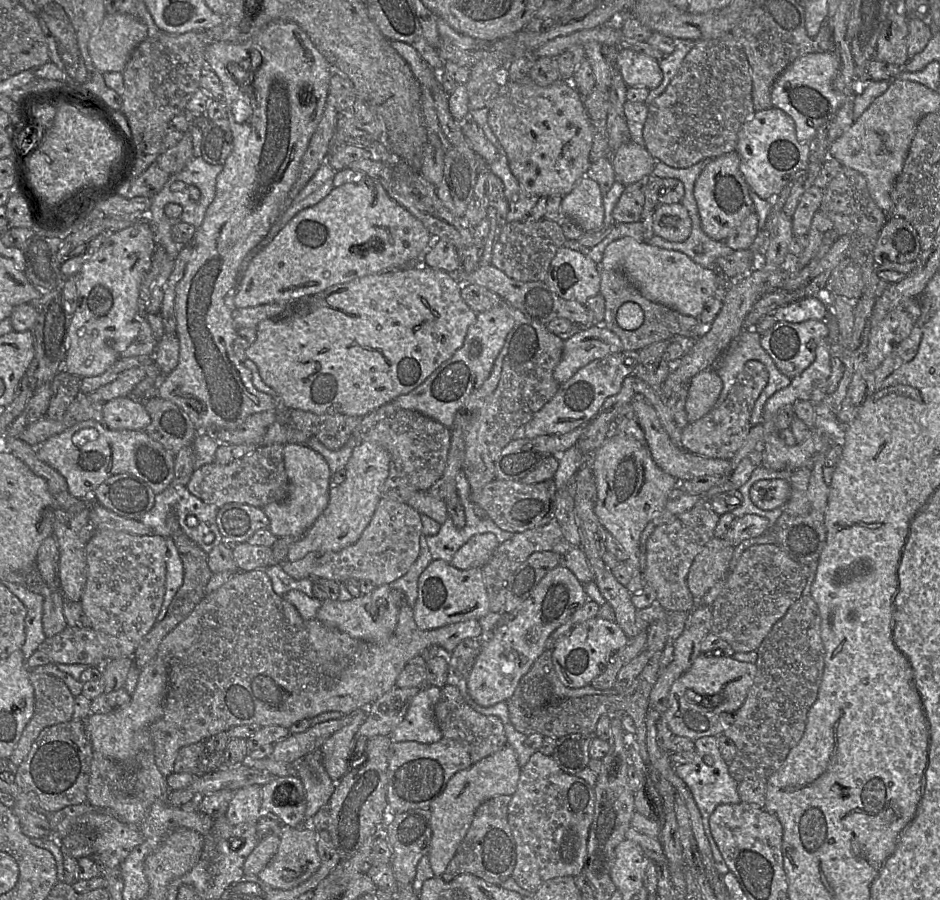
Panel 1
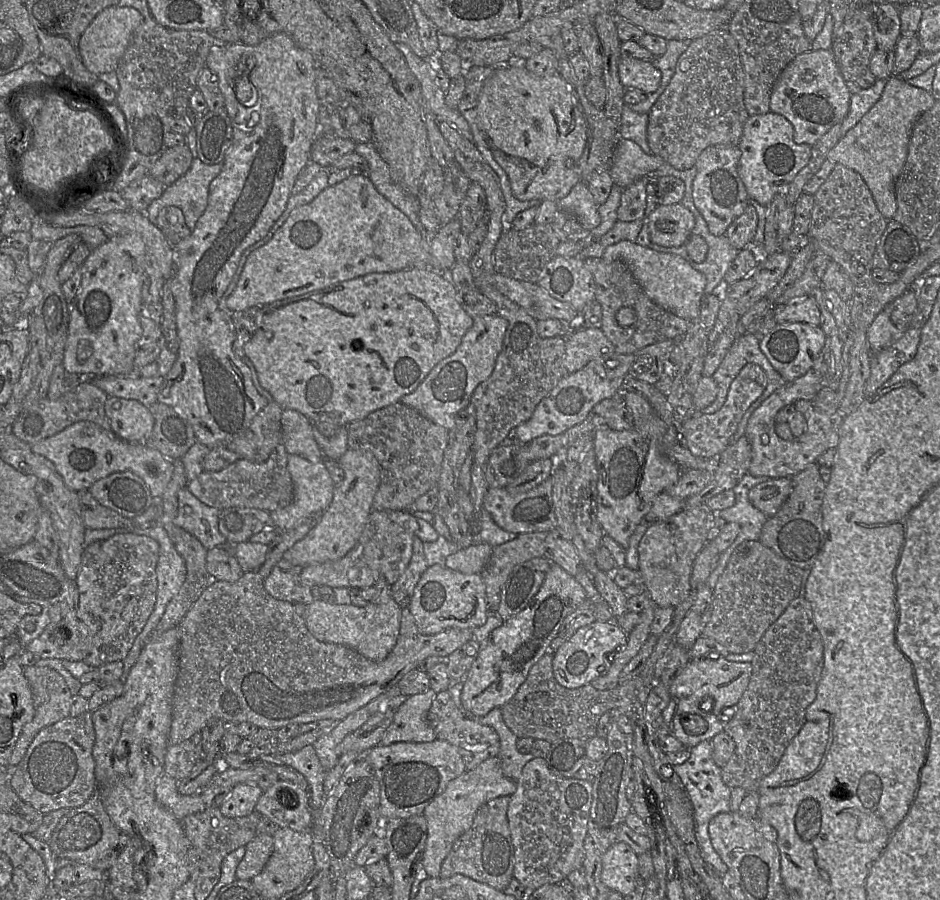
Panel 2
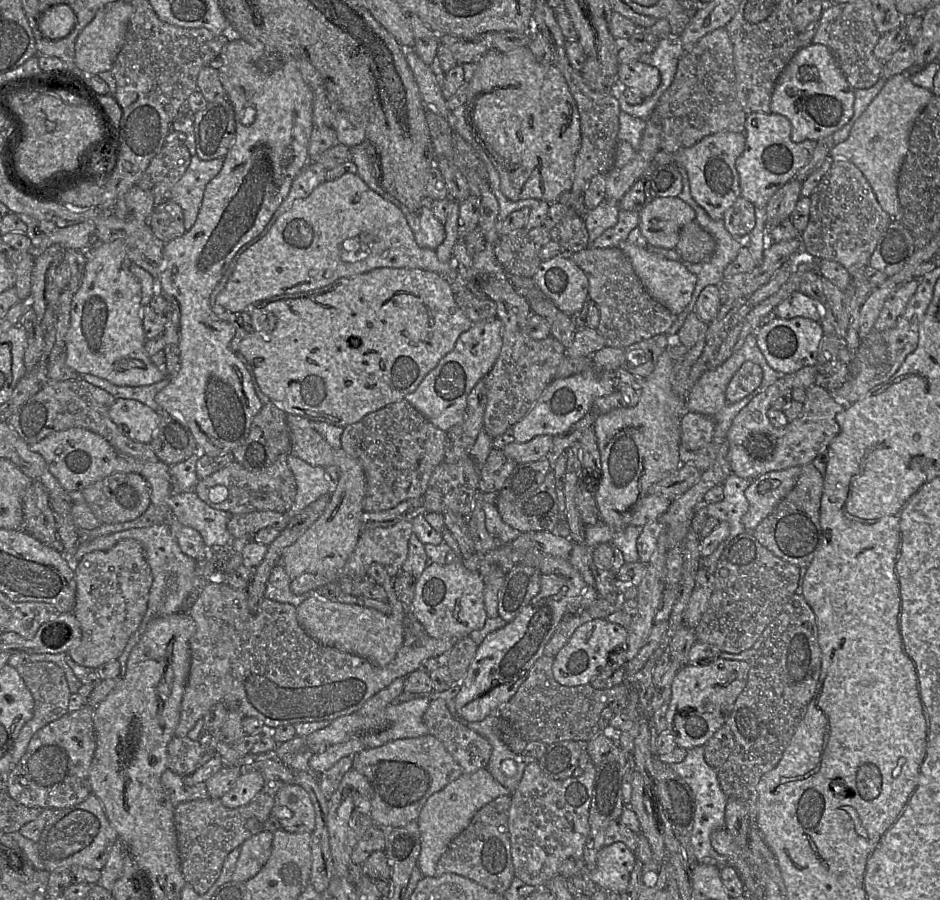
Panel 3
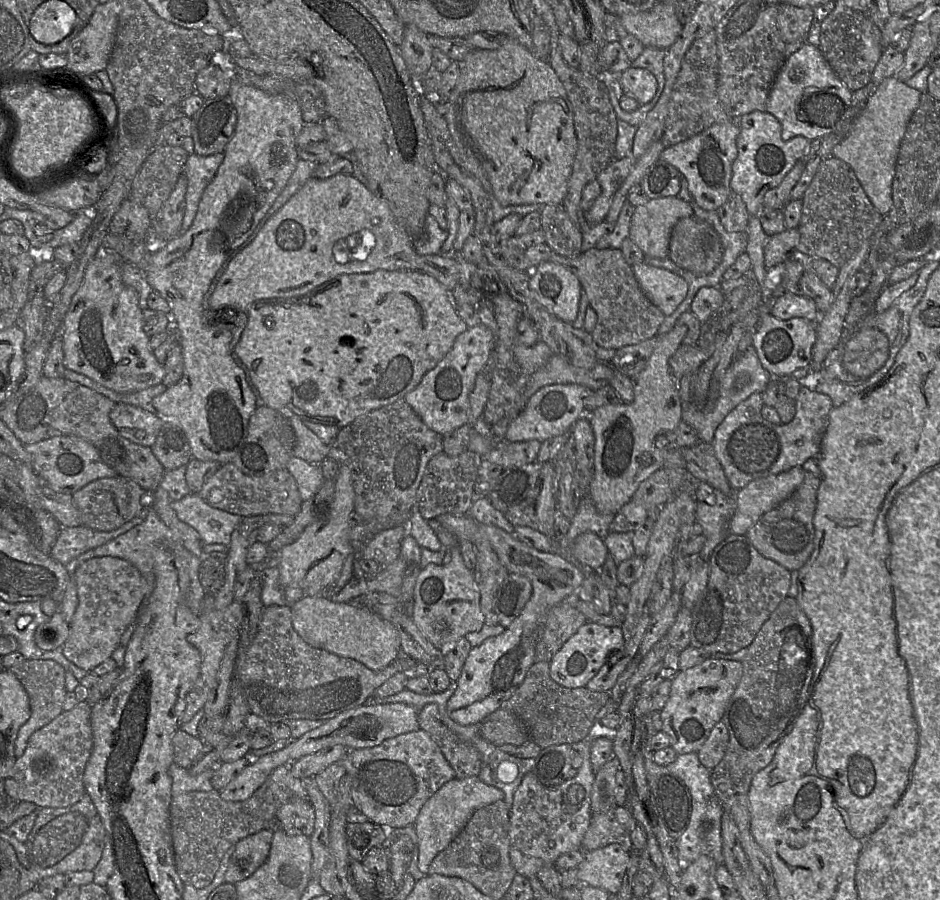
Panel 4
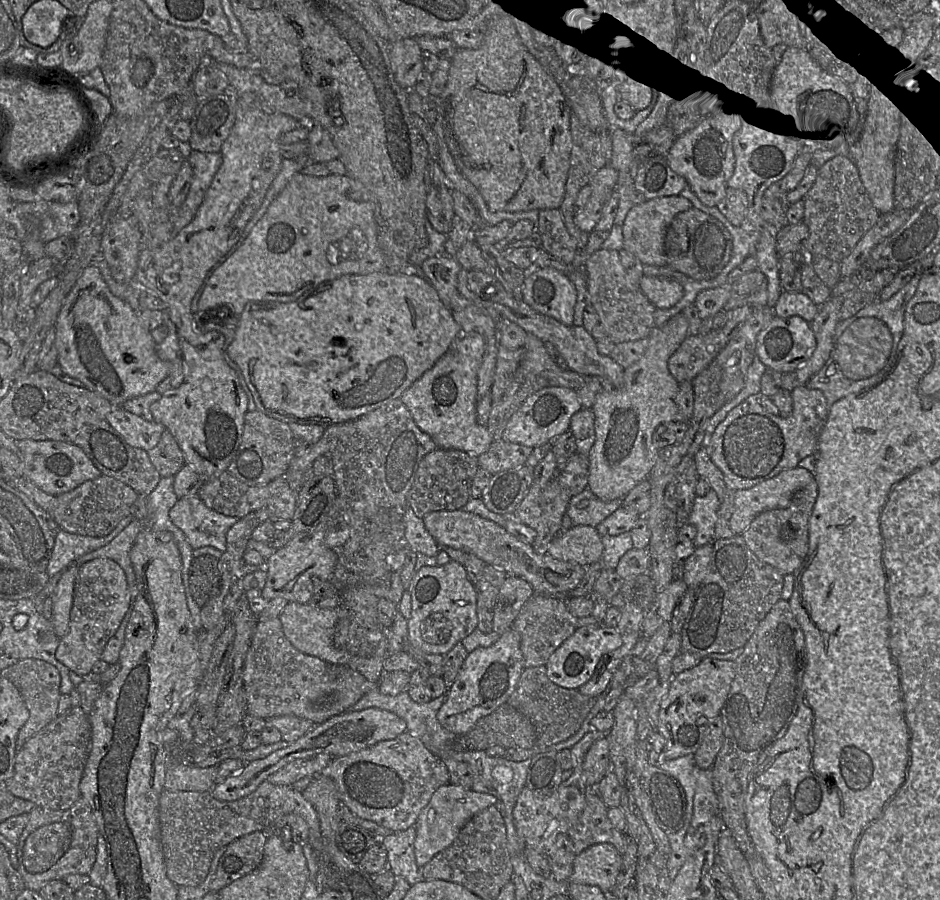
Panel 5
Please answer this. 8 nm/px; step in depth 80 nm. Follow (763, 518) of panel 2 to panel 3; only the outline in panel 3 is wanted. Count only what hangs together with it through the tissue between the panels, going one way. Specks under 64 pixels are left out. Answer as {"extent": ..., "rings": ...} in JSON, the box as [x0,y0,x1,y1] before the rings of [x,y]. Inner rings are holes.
{"extent":[701,474,751,538],"rings":[[[731,474],[721,485],[724,492],[724,498],[721,502],[706,504],[703,501],[701,503],[701,505],[705,505],[708,517],[729,524],[729,538],[734,538],[745,532],[742,523],[742,518],[748,510],[745,491],[751,482],[751,479],[740,478],[735,474]]]}

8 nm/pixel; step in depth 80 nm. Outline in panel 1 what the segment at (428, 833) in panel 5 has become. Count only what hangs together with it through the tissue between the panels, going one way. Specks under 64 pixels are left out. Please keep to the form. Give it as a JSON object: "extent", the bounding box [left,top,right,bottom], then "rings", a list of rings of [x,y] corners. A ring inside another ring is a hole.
{"extent":[428,745,521,877],"rings":[[[505,745],[499,751],[457,772],[444,790],[431,802],[431,845],[428,852],[435,877],[441,877],[457,848],[465,837],[477,808],[485,801],[500,795],[512,796],[519,780],[521,768],[515,750]]]}

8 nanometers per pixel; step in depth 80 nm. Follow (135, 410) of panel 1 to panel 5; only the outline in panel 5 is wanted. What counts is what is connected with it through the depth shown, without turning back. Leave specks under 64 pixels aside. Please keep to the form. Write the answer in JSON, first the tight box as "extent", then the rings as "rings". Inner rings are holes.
{"extent":[107,407,166,451],"rings":[[[115,407],[108,413],[107,420],[126,443],[146,451],[151,450],[158,444],[162,433],[166,429],[162,424],[154,420],[147,421],[123,407]]]}

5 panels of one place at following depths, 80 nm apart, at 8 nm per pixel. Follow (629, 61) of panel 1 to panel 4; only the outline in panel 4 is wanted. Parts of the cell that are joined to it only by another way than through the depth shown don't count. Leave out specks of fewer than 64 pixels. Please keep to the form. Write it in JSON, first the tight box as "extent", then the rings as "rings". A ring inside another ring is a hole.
{"extent":[616,66,658,105],"rings":[[[630,66],[619,74],[616,80],[622,92],[635,99],[640,105],[649,103],[658,89],[655,76],[644,68]]]}

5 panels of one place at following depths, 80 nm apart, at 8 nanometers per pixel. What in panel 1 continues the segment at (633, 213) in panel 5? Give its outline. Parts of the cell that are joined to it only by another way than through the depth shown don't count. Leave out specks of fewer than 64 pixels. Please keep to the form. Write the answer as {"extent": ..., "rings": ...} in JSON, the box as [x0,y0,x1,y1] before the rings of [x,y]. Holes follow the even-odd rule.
{"extent":[653,203,691,242],"rings":[[[681,203],[658,205],[653,212],[653,232],[669,242],[683,242],[691,233],[691,219]]]}

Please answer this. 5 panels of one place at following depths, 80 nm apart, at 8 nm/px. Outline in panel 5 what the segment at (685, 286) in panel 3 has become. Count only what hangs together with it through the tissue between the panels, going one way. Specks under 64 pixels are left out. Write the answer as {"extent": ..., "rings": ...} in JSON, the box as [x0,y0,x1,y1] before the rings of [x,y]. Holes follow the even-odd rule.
{"extent":[639,275,684,309],"rings":[[[643,275],[639,285],[648,300],[660,309],[671,308],[684,295],[683,287],[678,282],[663,277]]]}

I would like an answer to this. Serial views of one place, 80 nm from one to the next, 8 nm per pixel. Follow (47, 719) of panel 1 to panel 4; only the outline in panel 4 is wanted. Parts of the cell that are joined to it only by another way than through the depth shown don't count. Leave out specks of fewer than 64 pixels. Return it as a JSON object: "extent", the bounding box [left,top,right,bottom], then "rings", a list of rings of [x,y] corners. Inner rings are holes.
{"extent":[8,660,67,757],"rings":[[[24,660],[8,669],[21,682],[30,702],[30,717],[19,729],[15,740],[15,757],[23,755],[30,736],[49,724],[63,712],[63,704],[67,690],[65,687],[65,670],[53,660]]]}

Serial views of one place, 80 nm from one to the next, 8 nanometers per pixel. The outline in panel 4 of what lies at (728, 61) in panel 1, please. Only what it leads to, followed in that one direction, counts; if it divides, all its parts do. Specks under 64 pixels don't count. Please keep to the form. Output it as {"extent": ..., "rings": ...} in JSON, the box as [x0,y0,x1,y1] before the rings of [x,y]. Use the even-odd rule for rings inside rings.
{"extent":[661,30,733,147],"rings":[[[712,30],[695,40],[683,58],[668,103],[668,114],[661,139],[666,147],[685,141],[713,124],[733,120],[723,109],[717,94],[718,68],[717,37],[715,30]]]}

